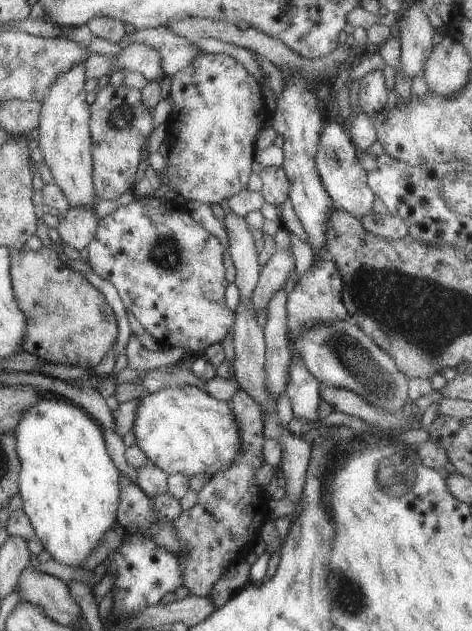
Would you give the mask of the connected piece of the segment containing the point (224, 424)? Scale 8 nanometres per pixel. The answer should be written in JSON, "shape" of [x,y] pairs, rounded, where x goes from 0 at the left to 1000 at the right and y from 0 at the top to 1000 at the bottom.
{"shape":[[[386,610],[299,628],[280,678],[288,707],[316,732],[352,751],[390,754],[477,746],[508,719],[508,685],[483,637],[458,634],[426,615]]]}

